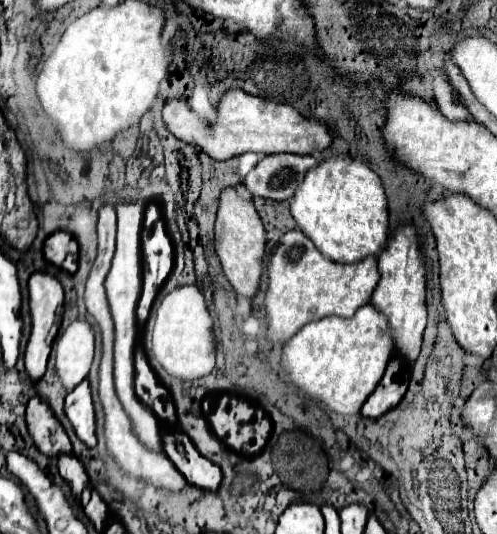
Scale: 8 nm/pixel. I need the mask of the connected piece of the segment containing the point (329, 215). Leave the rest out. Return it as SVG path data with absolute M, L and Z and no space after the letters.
M329 157L319 167L307 171L303 185L291 199L291 215L315 247L337 263L357 263L365 257L379 257L389 239L389 209L383 185L365 163L349 157Z

